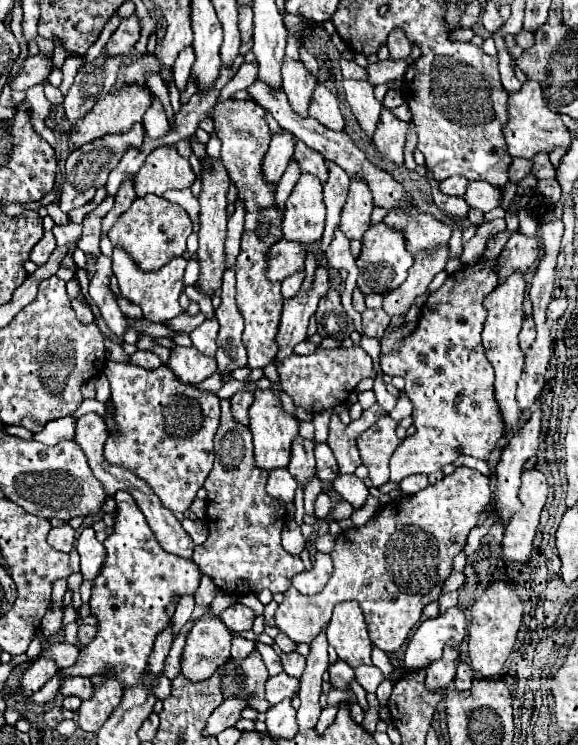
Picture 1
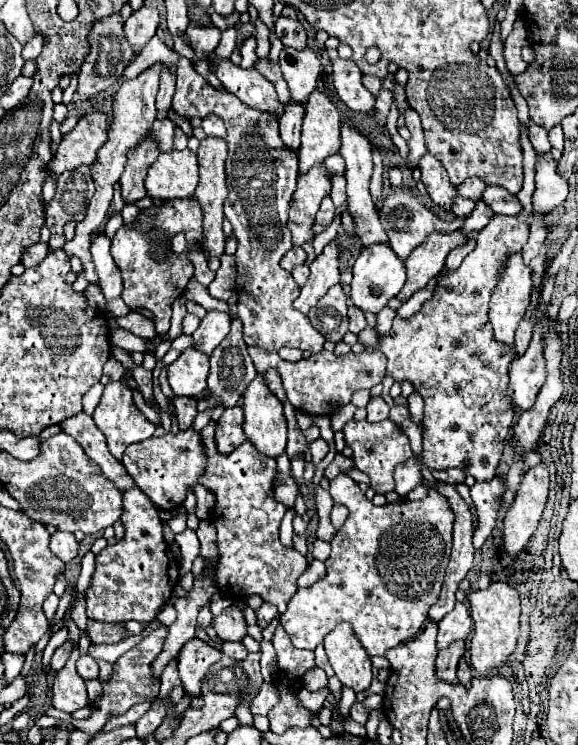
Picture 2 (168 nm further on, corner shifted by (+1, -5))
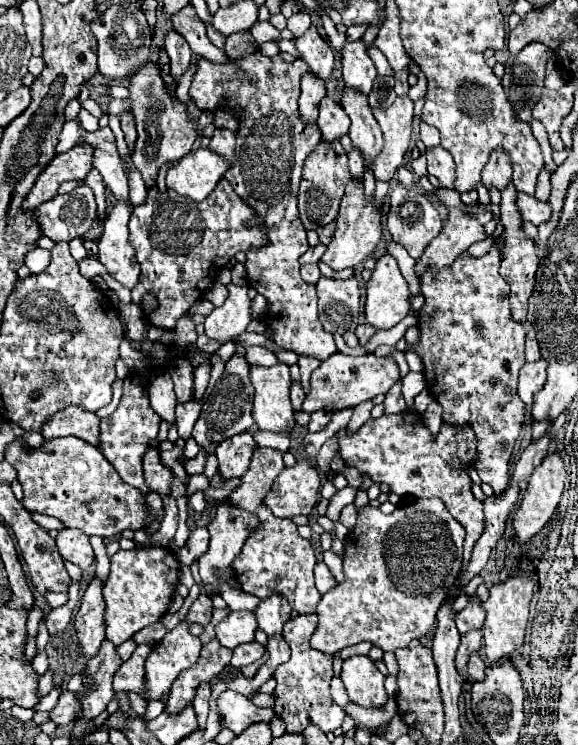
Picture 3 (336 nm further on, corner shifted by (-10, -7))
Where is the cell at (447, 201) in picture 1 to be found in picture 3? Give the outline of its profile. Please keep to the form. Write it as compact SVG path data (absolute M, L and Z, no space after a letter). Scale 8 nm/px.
M438 145L432 149L426 149L426 159L428 159L428 175L434 175L440 181L440 187L454 189L456 165L452 155Z

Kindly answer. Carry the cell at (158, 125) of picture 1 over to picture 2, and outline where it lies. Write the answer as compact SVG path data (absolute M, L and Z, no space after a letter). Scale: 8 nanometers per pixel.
M167 65L161 69L161 87L157 93L157 119L167 117L167 111L171 107L171 97L175 91L175 75L169 71Z

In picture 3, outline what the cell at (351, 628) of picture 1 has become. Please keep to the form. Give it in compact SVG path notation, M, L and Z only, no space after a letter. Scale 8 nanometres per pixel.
M352 655L344 659L340 679L356 705L382 707L388 699L384 689L384 675L368 655Z

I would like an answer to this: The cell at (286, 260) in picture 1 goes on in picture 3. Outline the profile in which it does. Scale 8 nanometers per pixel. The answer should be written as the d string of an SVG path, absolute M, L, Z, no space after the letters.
M318 245L318 247L310 247L298 261L300 261L300 265L306 265L306 263L318 263L320 261L320 257L324 255L324 251L326 251L326 245Z

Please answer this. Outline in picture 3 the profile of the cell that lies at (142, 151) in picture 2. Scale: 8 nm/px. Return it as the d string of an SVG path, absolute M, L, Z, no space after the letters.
M148 63L146 69L138 69L136 75L130 79L130 97L136 101L136 129L138 129L138 139L136 139L136 149L132 155L132 163L140 171L146 187L150 189L158 177L158 169L172 159L184 157L194 139L196 139L196 119L200 117L200 109L188 101L188 107L184 107L176 97L170 97L166 93L166 85L160 77L160 71L156 69L154 63Z

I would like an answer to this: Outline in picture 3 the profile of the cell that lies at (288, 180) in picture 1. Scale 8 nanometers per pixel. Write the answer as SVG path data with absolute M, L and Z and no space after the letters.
M324 97L320 101L320 115L316 121L318 129L320 129L320 137L326 145L330 145L332 141L344 137L348 133L350 127L350 119L344 113L342 105L338 105L336 101L332 101L330 97Z

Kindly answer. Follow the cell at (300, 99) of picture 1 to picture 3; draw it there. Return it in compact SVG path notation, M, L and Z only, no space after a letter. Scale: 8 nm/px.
M310 27L302 37L296 41L296 49L300 53L300 59L308 63L310 73L318 77L320 81L328 81L330 73L334 69L334 51L332 47L318 35L316 27Z

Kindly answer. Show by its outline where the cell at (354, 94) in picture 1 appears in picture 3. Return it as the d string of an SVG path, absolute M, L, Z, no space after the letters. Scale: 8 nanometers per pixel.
M362 41L346 43L342 49L344 83L362 95L368 95L376 75L378 75L376 67L374 67L372 59L366 55L366 45Z

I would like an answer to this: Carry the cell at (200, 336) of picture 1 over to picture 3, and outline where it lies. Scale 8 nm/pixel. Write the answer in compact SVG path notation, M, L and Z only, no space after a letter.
M228 283L228 291L230 295L226 303L222 307L216 307L204 321L206 335L218 343L236 341L234 337L240 337L252 321L250 299L246 295L248 287Z

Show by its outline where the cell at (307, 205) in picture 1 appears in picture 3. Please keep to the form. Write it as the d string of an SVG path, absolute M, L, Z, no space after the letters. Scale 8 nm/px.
M334 141L332 145L318 145L308 161L304 163L304 171L302 171L302 183L300 183L300 193L298 193L298 209L300 209L300 219L306 231L310 229L318 229L328 225L330 221L336 219L338 207L340 207L340 199L346 191L350 179L350 171L348 171L348 157L340 145L340 141Z

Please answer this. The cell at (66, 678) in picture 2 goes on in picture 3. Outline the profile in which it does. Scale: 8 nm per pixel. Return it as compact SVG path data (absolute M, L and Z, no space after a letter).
M64 689L58 699L58 705L50 711L50 717L56 725L68 725L68 723L76 721L78 711L80 711L80 695Z

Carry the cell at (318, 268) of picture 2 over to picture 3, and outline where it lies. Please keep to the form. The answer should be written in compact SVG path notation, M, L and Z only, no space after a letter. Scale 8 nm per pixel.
M350 181L348 189L342 197L336 223L338 223L338 229L336 229L326 253L322 255L322 261L326 265L330 265L334 271L342 271L342 269L356 267L358 263L362 263L378 245L380 235L382 235L382 231L380 231L380 205L374 199L366 201L362 185L356 181Z

